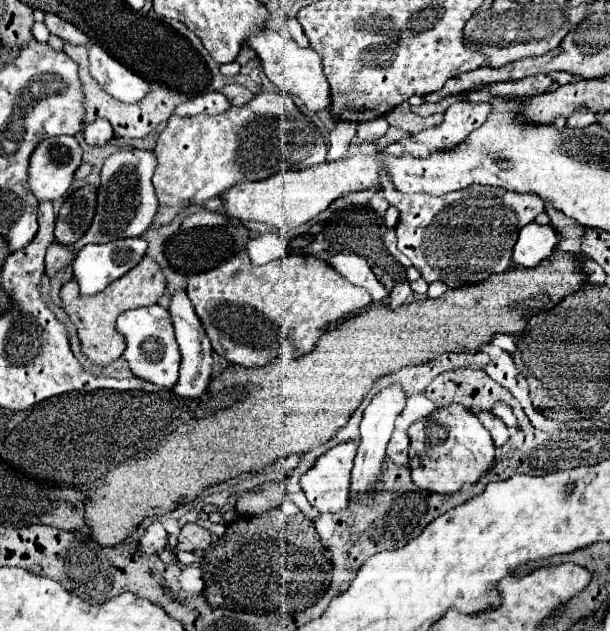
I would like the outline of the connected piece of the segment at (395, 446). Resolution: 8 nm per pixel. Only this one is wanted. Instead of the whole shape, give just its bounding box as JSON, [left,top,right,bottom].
[386,430,410,464]

